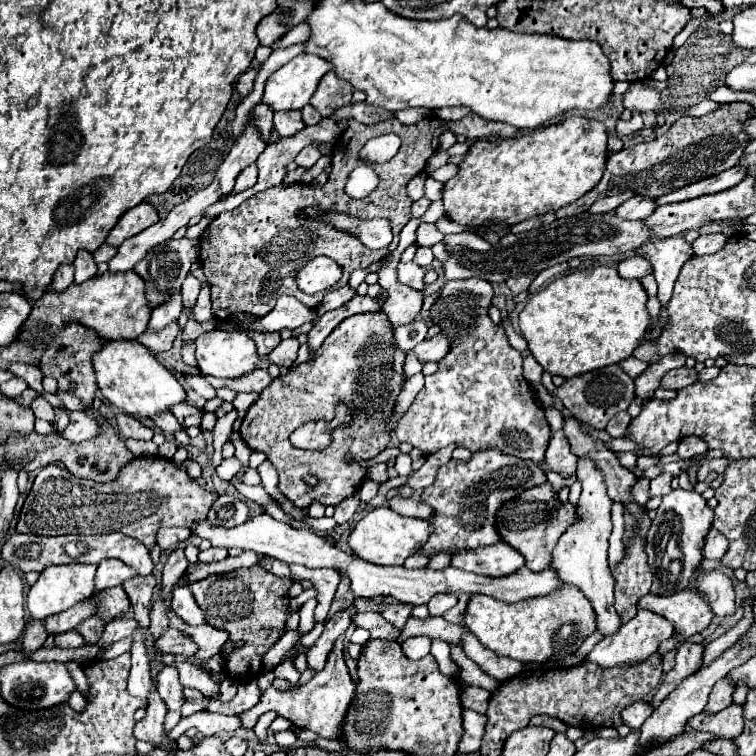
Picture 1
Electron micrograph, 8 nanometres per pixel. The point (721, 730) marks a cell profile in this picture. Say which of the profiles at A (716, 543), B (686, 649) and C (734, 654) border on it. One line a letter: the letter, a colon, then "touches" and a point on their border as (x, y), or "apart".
A: apart
B: apart
C: touches (692, 717)

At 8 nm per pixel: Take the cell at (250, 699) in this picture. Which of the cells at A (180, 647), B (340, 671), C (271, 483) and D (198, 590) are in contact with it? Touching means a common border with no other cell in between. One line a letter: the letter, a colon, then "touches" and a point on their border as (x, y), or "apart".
A: apart
B: touches (253, 706)
C: apart
D: touches (246, 681)

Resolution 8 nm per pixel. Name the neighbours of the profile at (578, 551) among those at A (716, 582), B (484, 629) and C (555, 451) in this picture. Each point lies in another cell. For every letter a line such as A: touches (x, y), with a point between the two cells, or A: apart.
A: apart
B: touches (587, 599)
C: touches (576, 467)

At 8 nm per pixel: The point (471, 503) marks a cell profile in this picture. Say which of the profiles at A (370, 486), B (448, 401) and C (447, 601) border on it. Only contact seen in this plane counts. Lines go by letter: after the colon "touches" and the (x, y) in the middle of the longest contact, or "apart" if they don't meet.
A: apart
B: touches (507, 454)
C: apart

